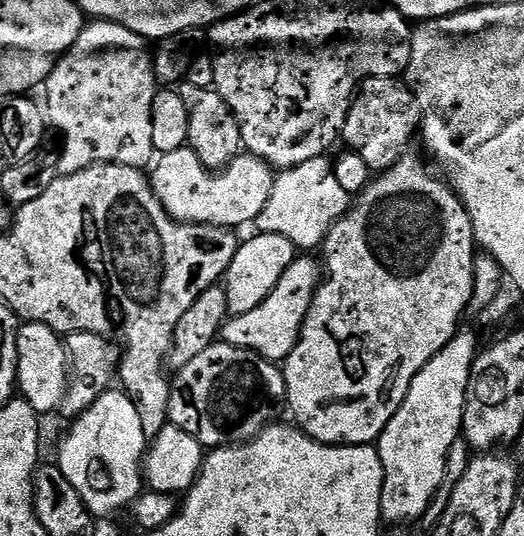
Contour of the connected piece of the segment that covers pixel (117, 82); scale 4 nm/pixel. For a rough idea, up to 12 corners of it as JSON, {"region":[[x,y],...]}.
{"region":[[85,24],[48,76],[61,174],[153,164],[150,45]]}

